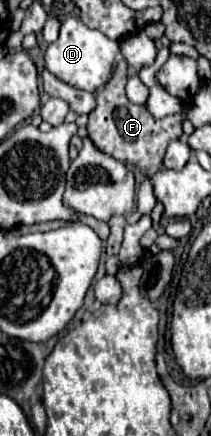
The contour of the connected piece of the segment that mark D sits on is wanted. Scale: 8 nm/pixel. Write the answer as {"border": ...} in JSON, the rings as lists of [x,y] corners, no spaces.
{"border":[[[71,16],[61,24],[59,38],[53,44],[49,44],[49,48],[45,52],[45,68],[73,88],[95,92],[97,88],[105,86],[107,80],[111,78],[113,62],[115,62],[119,50],[121,50],[119,42],[109,40],[99,30],[91,30],[81,20]]]}

